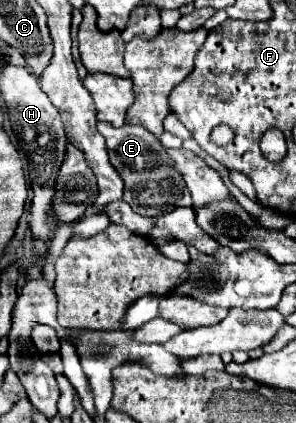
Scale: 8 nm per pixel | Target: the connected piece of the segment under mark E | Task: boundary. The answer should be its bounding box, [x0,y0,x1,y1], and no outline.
[97,122,192,217]

